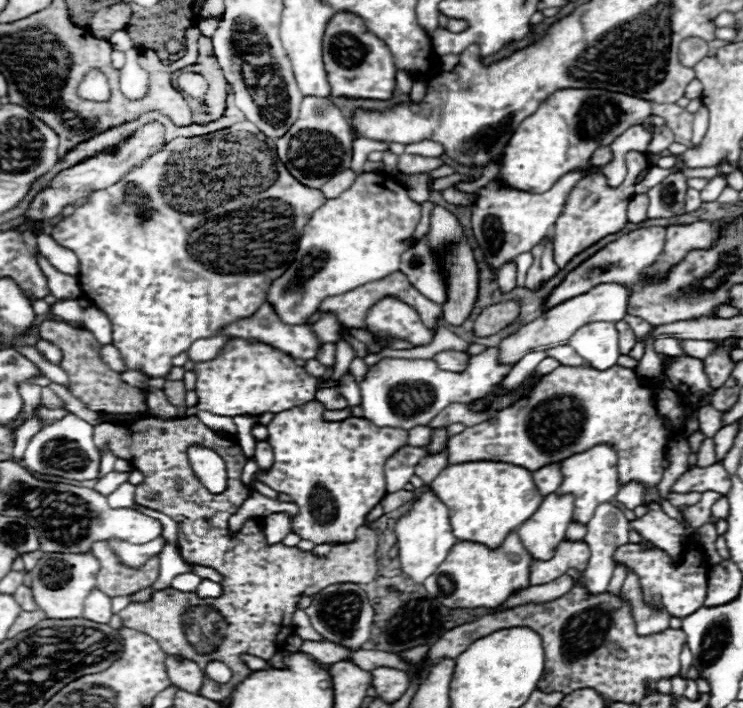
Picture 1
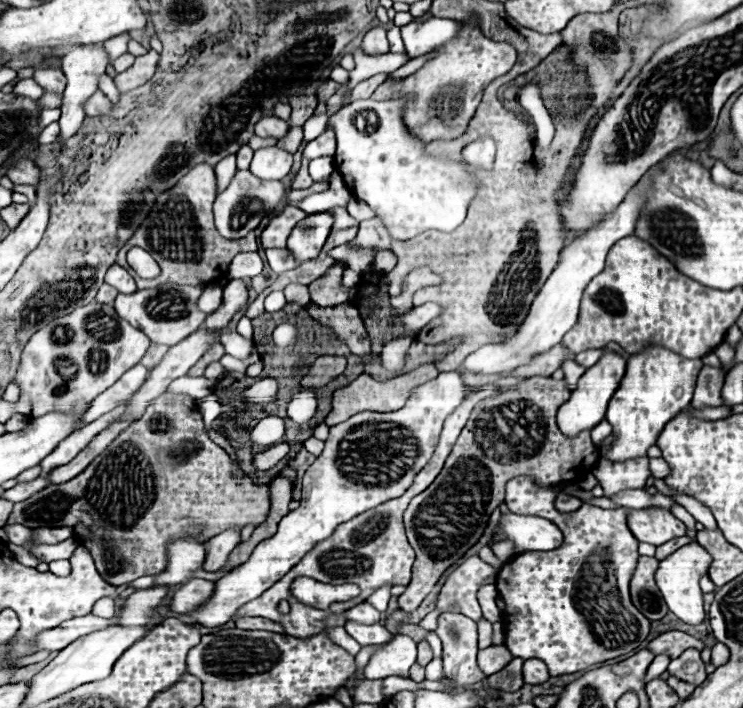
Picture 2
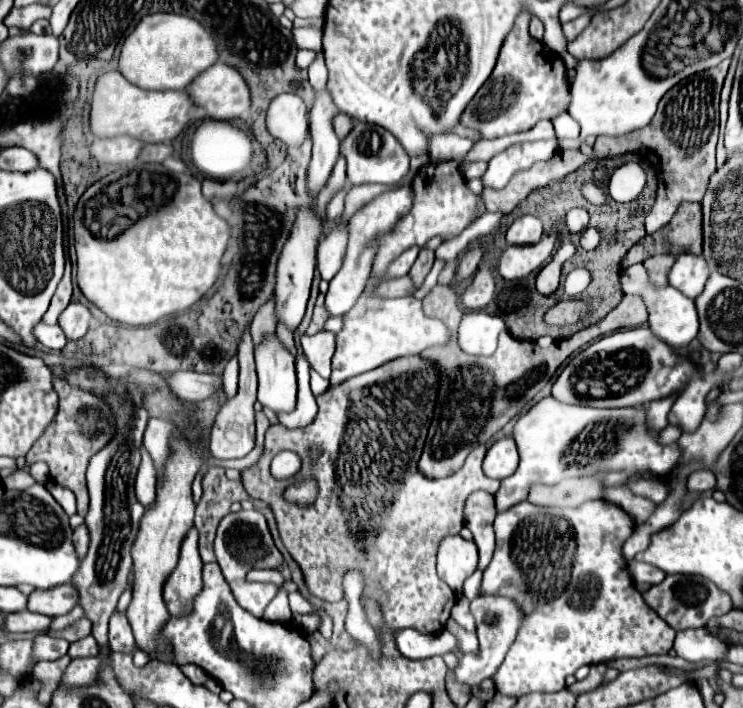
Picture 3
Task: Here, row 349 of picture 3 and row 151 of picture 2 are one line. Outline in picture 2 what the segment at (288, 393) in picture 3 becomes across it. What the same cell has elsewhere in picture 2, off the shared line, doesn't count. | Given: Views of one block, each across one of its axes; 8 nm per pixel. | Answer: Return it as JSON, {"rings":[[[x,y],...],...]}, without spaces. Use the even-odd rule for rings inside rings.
{"rings":[[[260,148],[254,152],[254,160],[250,164],[250,172],[260,180],[282,180],[288,176],[292,168],[292,154],[272,148]]]}

